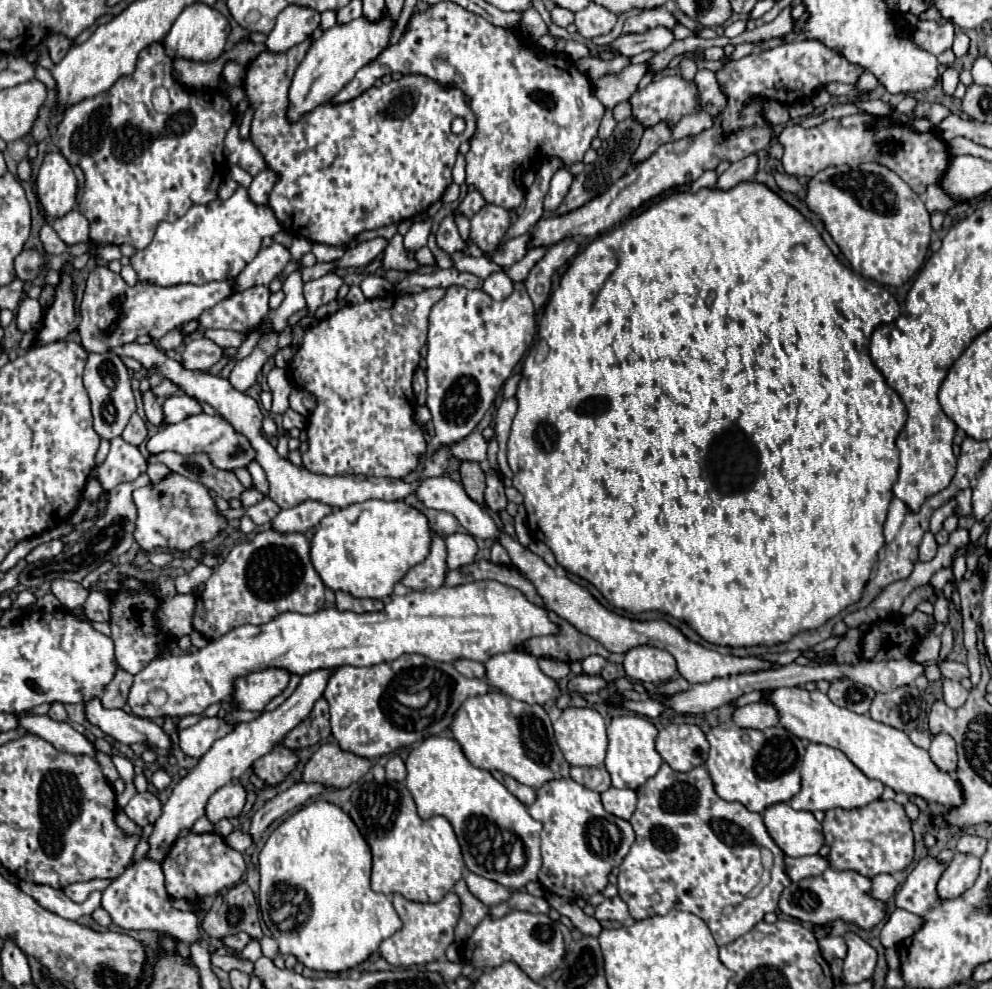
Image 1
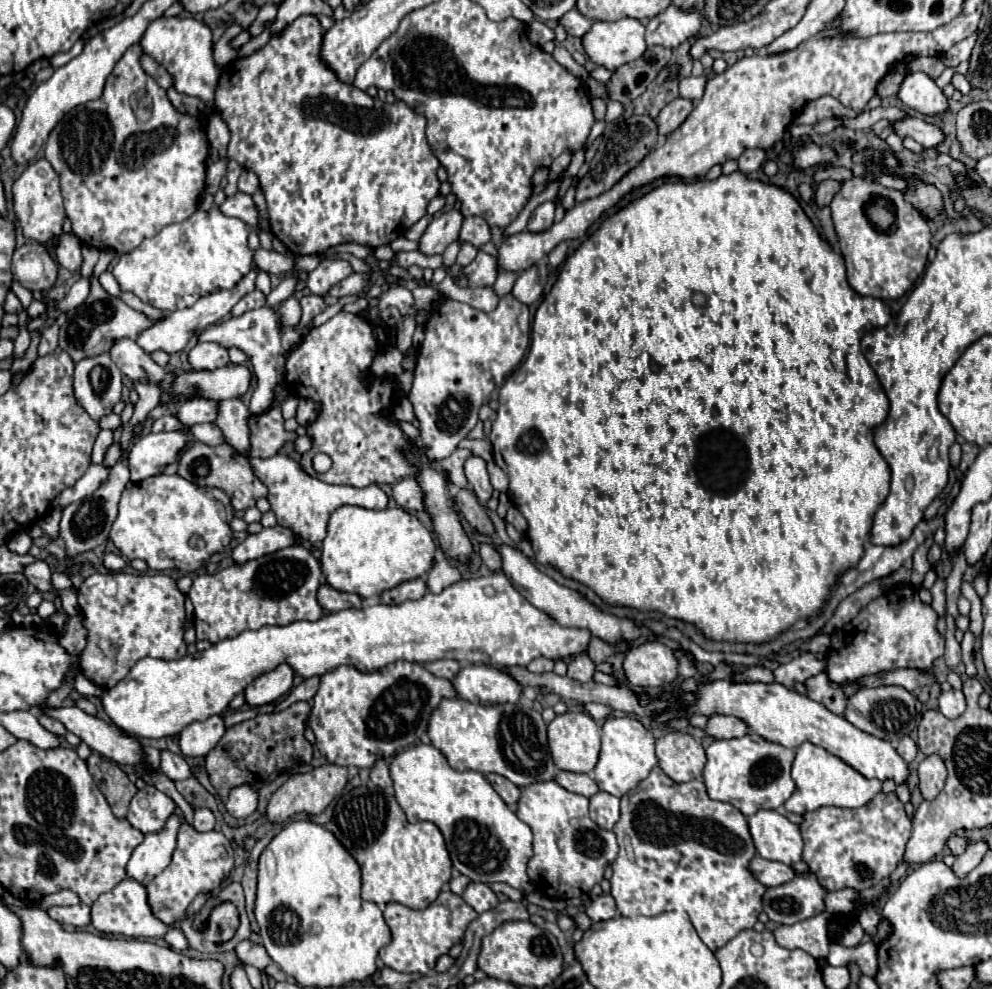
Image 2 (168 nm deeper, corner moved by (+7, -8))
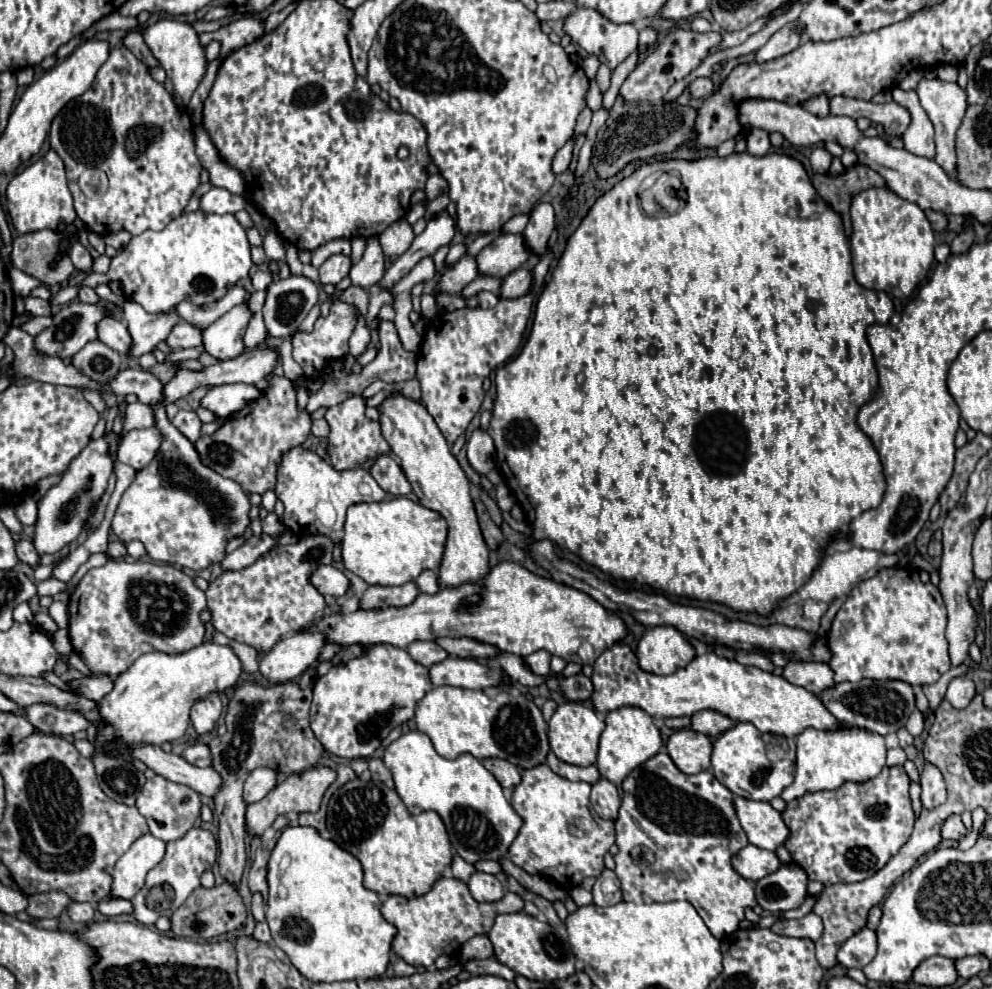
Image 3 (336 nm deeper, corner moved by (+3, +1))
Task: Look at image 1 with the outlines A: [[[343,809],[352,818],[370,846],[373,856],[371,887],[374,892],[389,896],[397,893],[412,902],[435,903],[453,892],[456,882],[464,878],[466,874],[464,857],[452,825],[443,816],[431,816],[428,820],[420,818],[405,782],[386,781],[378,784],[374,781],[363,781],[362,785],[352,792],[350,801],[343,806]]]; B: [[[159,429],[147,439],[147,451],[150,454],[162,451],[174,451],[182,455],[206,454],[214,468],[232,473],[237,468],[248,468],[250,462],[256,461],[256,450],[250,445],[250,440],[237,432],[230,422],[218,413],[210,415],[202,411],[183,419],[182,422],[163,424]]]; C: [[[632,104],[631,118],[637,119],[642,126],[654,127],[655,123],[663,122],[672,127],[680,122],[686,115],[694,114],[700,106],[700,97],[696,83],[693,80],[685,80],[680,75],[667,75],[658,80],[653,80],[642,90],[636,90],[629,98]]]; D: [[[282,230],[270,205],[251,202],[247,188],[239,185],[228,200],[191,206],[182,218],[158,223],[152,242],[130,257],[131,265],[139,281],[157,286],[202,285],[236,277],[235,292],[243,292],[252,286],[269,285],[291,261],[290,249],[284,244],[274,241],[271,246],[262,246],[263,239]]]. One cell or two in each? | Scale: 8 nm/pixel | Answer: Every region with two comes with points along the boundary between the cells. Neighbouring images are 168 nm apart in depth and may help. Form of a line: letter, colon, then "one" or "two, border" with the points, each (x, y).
A: one
B: one
C: one
D: two, border (262, 246), (249, 262), (236, 277)

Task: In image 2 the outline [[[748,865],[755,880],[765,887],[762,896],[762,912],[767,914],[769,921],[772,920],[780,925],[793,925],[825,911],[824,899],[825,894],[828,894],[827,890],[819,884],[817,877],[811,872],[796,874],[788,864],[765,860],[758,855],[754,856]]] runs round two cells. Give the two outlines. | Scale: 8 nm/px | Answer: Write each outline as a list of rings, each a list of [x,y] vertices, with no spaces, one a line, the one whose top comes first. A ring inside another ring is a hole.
[[[758,855],[754,856],[748,865],[755,880],[761,882],[765,888],[783,885],[785,882],[790,882],[796,875],[788,864],[765,860]]]
[[[806,871],[804,874],[796,874],[790,882],[783,885],[766,887],[762,896],[762,912],[767,914],[769,921],[780,925],[797,924],[825,911],[825,894],[828,894],[827,890],[819,884],[817,877]]]

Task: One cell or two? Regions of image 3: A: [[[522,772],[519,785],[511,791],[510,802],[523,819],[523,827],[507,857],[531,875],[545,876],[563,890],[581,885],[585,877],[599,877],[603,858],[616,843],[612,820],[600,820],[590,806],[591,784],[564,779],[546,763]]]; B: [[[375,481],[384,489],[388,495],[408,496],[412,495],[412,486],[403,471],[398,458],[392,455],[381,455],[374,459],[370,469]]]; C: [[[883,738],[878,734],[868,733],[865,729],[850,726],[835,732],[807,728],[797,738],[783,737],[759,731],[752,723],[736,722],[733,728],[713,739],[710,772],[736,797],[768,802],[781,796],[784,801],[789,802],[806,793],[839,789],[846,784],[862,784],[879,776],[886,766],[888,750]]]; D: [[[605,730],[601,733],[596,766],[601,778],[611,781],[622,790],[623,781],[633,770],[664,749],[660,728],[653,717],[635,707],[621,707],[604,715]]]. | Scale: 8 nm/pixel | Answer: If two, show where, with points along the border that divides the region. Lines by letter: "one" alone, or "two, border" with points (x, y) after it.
A: one
B: one
C: two, border (795, 738), (794, 778), (792, 783), (780, 795)
D: one

